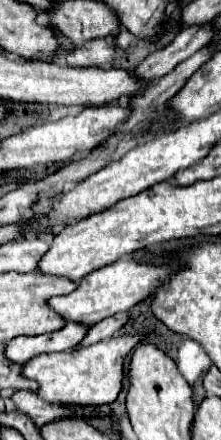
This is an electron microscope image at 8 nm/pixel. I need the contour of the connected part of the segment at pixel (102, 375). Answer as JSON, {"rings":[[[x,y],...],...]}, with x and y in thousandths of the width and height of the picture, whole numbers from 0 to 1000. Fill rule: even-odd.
{"rings":[[[674,757],[620,761],[538,761],[511,770],[475,770],[457,780],[421,780],[403,789],[367,789],[348,798],[303,802],[195,802],[149,811],[104,830],[113,857],[167,866],[186,880],[167,898],[222,907],[231,916],[276,916],[312,925],[385,925],[385,920],[484,920],[511,916],[557,880],[566,852],[566,811],[611,793],[620,780],[647,780]]]}

